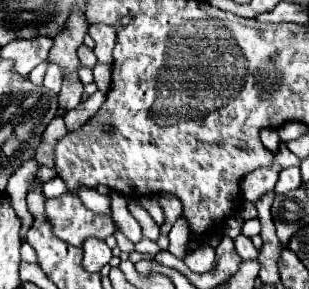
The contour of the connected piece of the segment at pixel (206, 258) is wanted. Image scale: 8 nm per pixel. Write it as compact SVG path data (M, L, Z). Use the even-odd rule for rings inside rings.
M202 244L202 248L188 252L188 256L184 258L184 264L192 272L208 272L210 268L214 268L214 248L208 244Z

